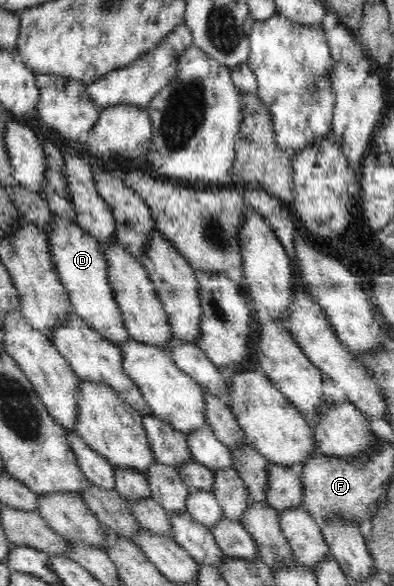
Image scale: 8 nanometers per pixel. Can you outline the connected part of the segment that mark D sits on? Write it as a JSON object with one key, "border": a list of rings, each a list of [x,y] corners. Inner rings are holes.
{"border":[[[55,215],[51,225],[53,225],[53,231],[47,235],[49,235],[52,260],[54,260],[61,283],[67,290],[75,314],[104,339],[114,342],[117,346],[131,339],[130,332],[122,320],[122,312],[118,308],[113,288],[109,283],[108,261],[102,245],[80,228],[78,223],[72,224],[58,215]]]}

